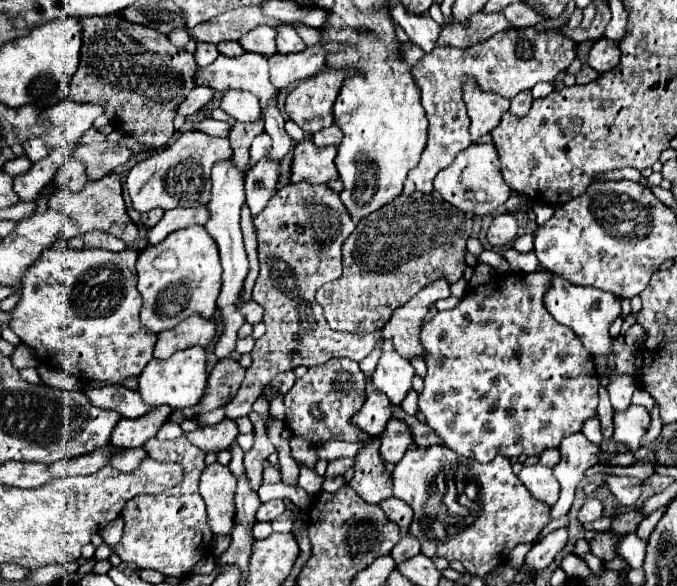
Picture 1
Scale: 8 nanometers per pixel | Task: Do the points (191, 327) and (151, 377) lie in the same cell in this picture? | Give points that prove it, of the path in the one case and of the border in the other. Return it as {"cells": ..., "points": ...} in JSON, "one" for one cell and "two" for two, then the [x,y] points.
{"cells":"two","points":[[153,359],[167,360],[172,354],[197,345],[203,346],[206,349]]}

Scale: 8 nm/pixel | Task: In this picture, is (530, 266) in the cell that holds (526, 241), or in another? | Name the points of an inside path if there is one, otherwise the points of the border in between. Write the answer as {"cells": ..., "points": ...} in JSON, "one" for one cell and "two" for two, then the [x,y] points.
{"cells":"two","points":[[511,245],[515,251],[521,252],[522,254],[527,254],[528,252],[535,251]]}

